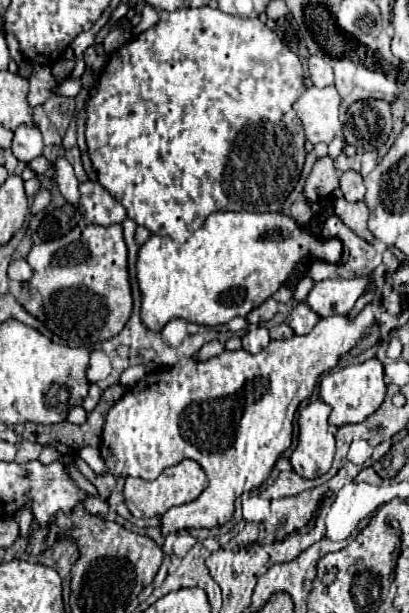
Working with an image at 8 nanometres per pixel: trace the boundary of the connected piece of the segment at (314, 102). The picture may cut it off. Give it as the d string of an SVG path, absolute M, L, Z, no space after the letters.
M310 86L296 100L294 110L302 122L304 134L312 144L330 142L342 128L340 124L340 96L334 86Z

